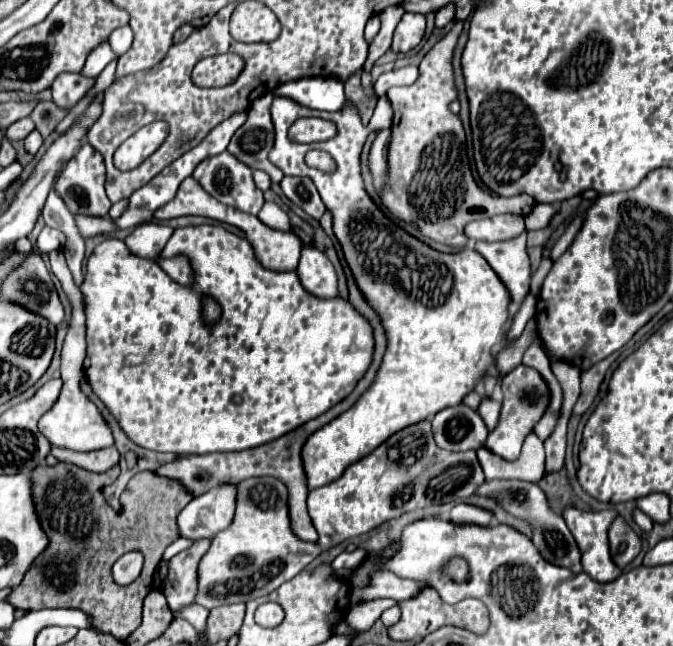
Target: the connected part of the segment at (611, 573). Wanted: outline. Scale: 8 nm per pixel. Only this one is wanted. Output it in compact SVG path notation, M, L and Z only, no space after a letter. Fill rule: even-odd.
M572 507L564 511L564 521L572 531L582 555L584 573L600 583L614 581L622 573L610 559L606 543L606 533L614 517L616 511L592 513L592 511L578 511Z

